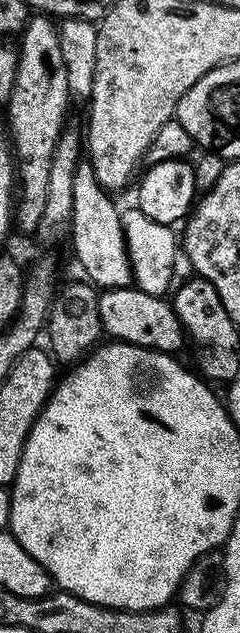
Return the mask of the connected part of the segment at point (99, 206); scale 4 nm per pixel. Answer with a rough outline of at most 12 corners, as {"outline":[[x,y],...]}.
{"outline":[[89,162],[72,182],[74,256],[99,290],[131,287],[122,212]]}

